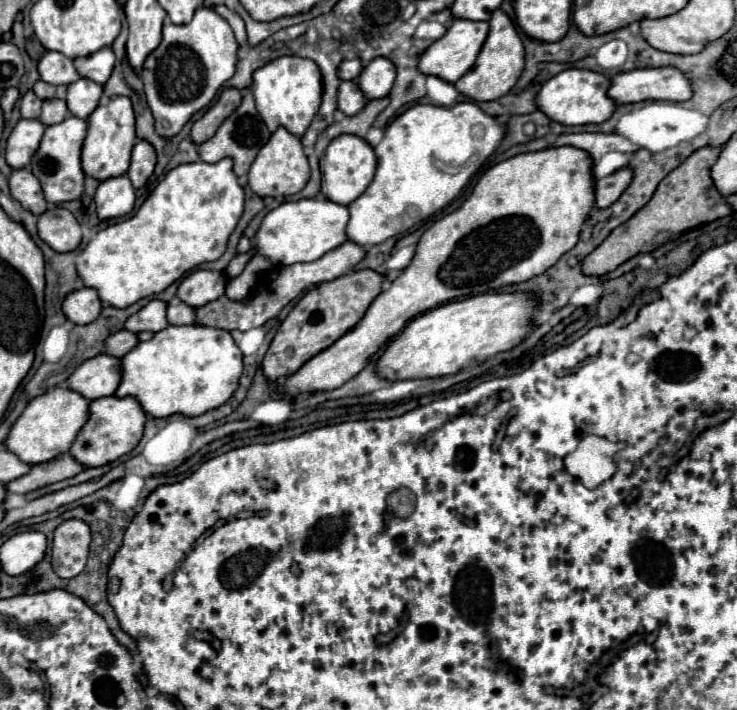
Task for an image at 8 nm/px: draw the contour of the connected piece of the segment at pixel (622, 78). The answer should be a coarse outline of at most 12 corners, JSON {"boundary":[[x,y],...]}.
{"boundary":[[677,67],[617,73],[617,103],[687,101],[689,77]]}

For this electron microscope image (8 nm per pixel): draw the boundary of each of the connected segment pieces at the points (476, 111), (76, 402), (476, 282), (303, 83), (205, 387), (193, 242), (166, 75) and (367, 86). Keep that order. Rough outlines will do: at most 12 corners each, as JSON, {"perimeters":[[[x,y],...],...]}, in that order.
{"perimeters":[[[471,101],[409,107],[373,147],[349,241],[461,195],[507,135]],[[69,387],[35,397],[7,449],[29,465],[67,453],[89,421]],[[573,147],[487,169],[279,391],[337,389],[447,301],[523,283],[593,209]],[[277,57],[253,73],[273,133],[303,137],[321,107],[321,71]],[[169,325],[121,359],[117,397],[199,417],[239,387],[225,329]],[[183,163],[77,259],[125,309],[217,261],[245,191]],[[165,23],[143,65],[155,133],[177,135],[233,77],[229,23]],[[373,59],[361,71],[367,99],[387,97],[395,81],[395,65]]]}

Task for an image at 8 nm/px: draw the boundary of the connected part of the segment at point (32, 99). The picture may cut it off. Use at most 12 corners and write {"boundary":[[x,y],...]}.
{"boundary":[[33,91],[21,97],[21,117],[39,119],[43,101]]}

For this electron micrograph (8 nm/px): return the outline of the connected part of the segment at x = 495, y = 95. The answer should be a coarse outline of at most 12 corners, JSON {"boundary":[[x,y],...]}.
{"boundary":[[497,9],[487,41],[455,85],[473,101],[509,93],[525,51],[509,15]]}

